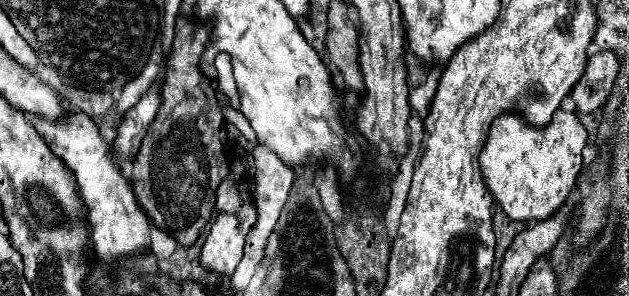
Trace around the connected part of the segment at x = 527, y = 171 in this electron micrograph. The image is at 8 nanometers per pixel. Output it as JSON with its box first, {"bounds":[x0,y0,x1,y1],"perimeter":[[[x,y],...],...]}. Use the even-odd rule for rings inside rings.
{"bounds":[481,108,587,220],"perimeter":[[[561,108],[555,110],[553,120],[543,126],[535,128],[529,122],[525,122],[523,114],[519,112],[507,112],[499,118],[495,118],[489,138],[481,150],[481,170],[485,176],[485,182],[491,190],[491,194],[499,200],[503,210],[507,212],[509,218],[513,220],[545,220],[553,212],[559,210],[559,206],[567,200],[569,192],[575,188],[579,170],[583,166],[583,148],[587,144],[587,130],[575,116],[575,112],[565,112]]]}

